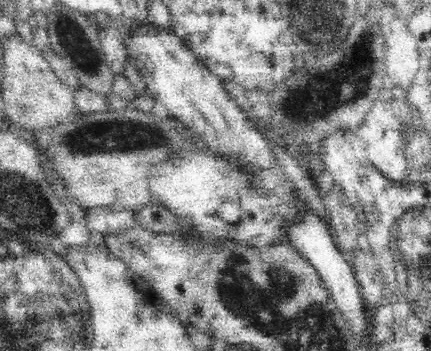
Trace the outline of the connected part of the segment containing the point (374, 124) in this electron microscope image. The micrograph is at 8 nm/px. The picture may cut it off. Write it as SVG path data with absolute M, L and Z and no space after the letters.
M378 101L367 115L364 125L360 125L360 129L356 131L358 139L361 141L367 151L369 161L373 163L382 177L388 181L393 181L396 185L404 185L408 177L408 167L406 167L406 157L404 149L406 149L406 137L404 137L404 128L396 113L392 113L392 107L388 103L380 103Z

